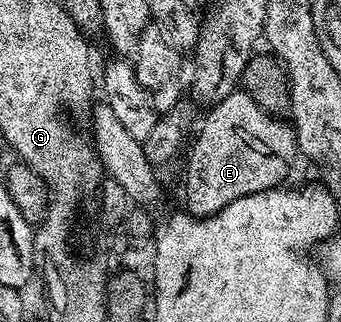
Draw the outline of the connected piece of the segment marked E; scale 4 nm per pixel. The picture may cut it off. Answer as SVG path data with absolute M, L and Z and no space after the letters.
M243 90L233 91L209 111L212 112L205 117L204 124L192 143L188 168L184 171L184 199L188 202L186 211L197 217L218 213L226 209L226 205L242 197L250 197L250 193L262 193L281 186L287 180L284 178L292 167L292 158L297 158L298 155L293 124L263 111Z

